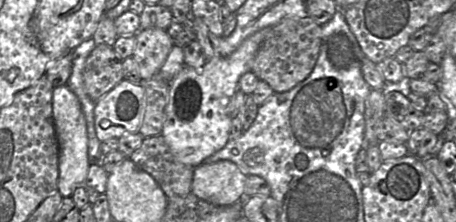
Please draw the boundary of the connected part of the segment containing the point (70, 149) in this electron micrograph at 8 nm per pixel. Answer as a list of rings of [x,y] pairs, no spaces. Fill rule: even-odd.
[[[67,84],[53,89],[52,110],[55,132],[59,144],[58,191],[62,197],[70,197],[78,186],[85,185],[91,165],[91,160],[88,156],[86,121],[78,98]]]

